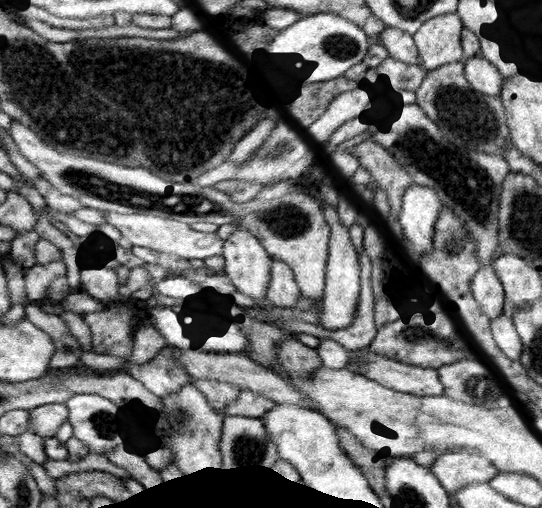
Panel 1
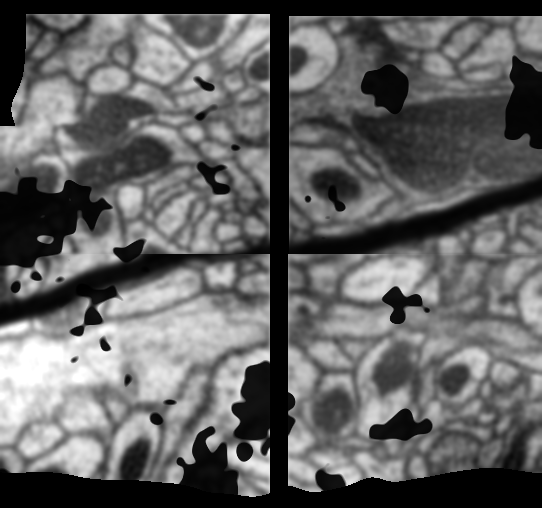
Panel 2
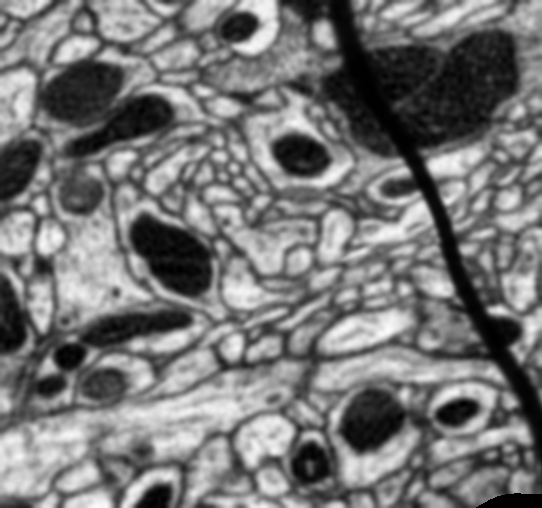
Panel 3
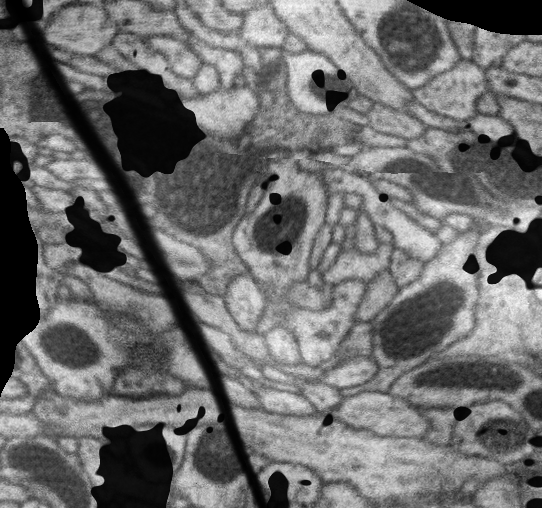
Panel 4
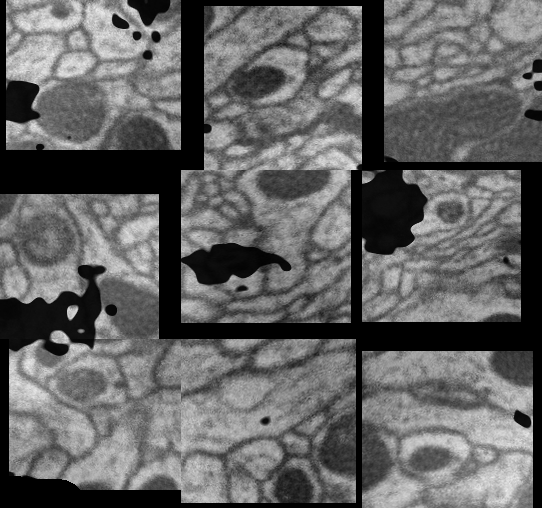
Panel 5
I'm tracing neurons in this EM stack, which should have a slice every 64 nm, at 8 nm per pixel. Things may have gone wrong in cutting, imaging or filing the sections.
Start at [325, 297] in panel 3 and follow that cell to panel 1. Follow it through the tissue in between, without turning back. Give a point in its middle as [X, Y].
[359, 336]

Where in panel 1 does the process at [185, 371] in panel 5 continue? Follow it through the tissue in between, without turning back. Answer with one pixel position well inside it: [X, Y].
[417, 380]

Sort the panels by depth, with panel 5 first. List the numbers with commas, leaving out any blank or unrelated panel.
5, 4, 3, 2, 1

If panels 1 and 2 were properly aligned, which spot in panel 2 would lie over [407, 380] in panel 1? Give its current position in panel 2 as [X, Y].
[136, 302]

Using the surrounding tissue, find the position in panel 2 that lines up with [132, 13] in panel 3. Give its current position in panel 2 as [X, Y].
[165, 56]

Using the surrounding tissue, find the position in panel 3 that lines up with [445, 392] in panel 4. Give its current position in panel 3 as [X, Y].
[163, 338]

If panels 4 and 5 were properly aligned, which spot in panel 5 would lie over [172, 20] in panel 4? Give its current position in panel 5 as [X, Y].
[434, 12]

